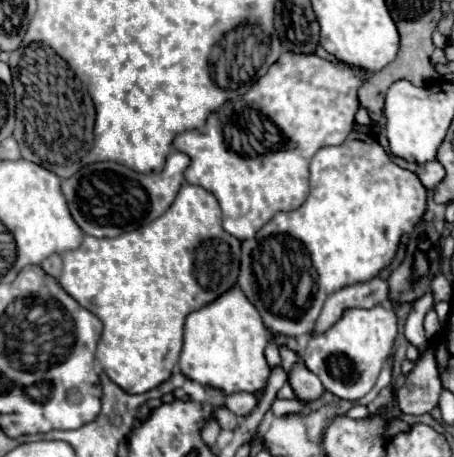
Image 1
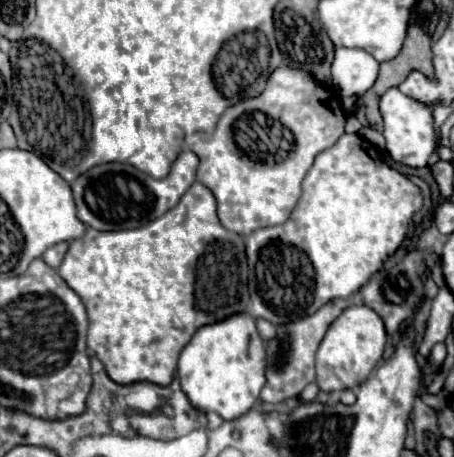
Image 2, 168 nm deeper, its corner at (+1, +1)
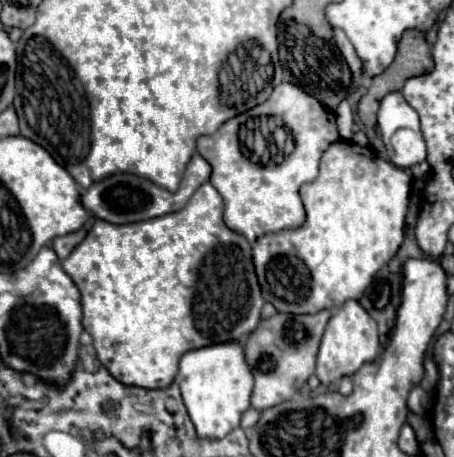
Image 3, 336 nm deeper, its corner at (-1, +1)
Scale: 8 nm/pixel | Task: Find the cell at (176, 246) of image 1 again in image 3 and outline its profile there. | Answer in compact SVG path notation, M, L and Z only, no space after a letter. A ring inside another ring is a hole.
M209 182L197 188L185 208L165 216L123 226L95 220L83 242L63 260L63 270L81 290L83 328L93 336L97 358L115 380L129 386L167 388L185 352L247 338L265 304L251 262L251 246L247 238L225 226L223 198Z

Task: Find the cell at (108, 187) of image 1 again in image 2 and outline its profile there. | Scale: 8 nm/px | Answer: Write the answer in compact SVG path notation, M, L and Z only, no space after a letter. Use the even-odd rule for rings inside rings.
M185 150L173 162L169 176L161 180L151 178L149 174L139 172L137 168L127 164L111 162L95 166L71 184L73 198L77 204L77 218L95 230L125 230L145 226L147 222L163 216L179 202L179 198L195 182L197 164L199 158L191 150Z

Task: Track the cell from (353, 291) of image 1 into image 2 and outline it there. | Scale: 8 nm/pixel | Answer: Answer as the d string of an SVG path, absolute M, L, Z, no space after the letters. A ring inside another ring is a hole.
M337 298L327 302L311 316L299 318L297 322L289 322L285 326L277 326L277 336L267 340L267 364L265 364L265 386L261 390L261 402L285 402L293 396L299 396L301 390L315 380L315 352L319 342L323 340L329 324L345 310L345 300Z

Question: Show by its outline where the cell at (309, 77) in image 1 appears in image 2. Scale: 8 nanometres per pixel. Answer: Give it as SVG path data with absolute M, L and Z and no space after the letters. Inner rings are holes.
M277 68L261 96L241 100L227 108L221 116L215 132L195 132L185 138L185 146L199 156L197 180L203 182L217 198L217 212L221 224L241 236L251 234L257 228L277 226L289 220L301 196L301 182L319 152L333 146L345 134L345 114L339 108L335 90L321 86L311 74L293 68ZM265 114L279 120L295 136L295 148L283 160L263 160L257 150L257 138L249 134L253 130L251 116Z

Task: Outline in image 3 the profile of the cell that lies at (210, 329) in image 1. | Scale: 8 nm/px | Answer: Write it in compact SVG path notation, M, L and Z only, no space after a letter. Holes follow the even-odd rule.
M243 342L211 344L185 352L179 362L179 376L175 376L175 382L181 388L183 402L199 438L223 438L237 428L241 416L251 406L251 394L255 386L253 374L245 360Z

